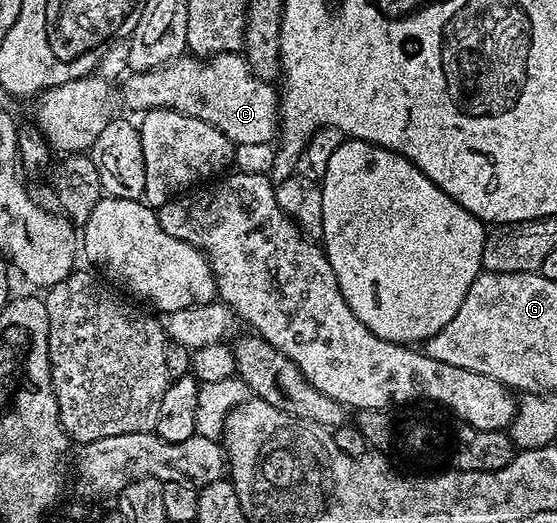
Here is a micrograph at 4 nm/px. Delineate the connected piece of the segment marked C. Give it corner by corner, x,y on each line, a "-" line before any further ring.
224,52
218,56
198,58
192,54
186,54
180,60
175,60
172,64
154,72
136,73
135,79
137,79
137,104
141,110
170,108
191,118
199,118
215,126
215,130
219,130
234,146
247,142
270,142
278,135
278,89
270,81
256,76
244,55

